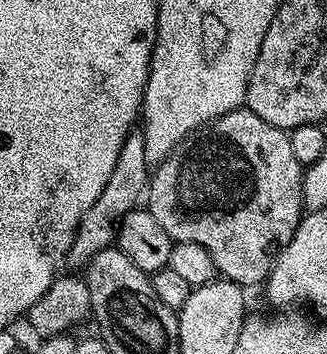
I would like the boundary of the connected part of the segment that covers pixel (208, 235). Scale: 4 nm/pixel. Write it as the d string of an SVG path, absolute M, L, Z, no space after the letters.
M242 107L222 117L216 117L209 124L198 129L196 133L186 137L160 165L152 170L151 180L147 186L147 201L149 197L147 208L151 215L155 215L155 219L159 219L159 227L163 227L163 231L167 231L167 235L175 243L179 241L199 243L199 247L203 247L207 251L207 255L211 255L214 270L224 280L234 281L235 284L242 287L260 286L268 277L269 272L272 271L273 260L281 254L283 247L287 247L287 243L291 243L291 235L297 230L298 223L301 222L303 216L301 203L302 176L303 167L299 163L299 159L295 159L295 154L291 152L288 132L267 123L267 119L259 119L259 115L255 115L247 107Z

